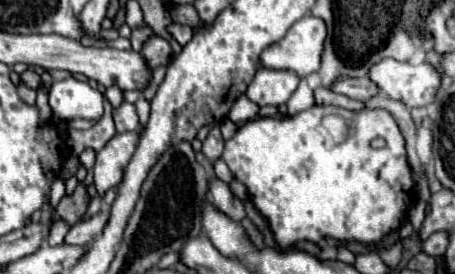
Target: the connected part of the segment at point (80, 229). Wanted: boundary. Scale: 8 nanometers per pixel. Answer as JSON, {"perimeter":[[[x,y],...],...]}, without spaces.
{"perimeter":[[[102,209],[100,213],[92,215],[90,219],[84,219],[80,223],[76,223],[74,227],[70,227],[64,241],[70,245],[88,245],[90,241],[94,241],[96,237],[102,235],[108,219],[110,219],[110,211]]]}

